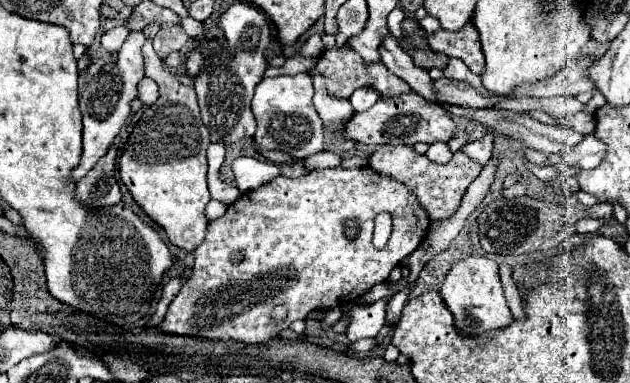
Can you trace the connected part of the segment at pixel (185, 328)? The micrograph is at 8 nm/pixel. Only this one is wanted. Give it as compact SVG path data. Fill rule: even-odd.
M364 166L364 168L328 168L328 170L314 170L314 172L308 172L300 178L286 178L286 176L278 176L274 178L272 182L260 186L258 190L252 190L248 194L242 194L234 204L230 204L230 208L224 212L224 216L216 218L214 222L210 222L210 226L206 228L206 238L204 242L194 250L194 274L192 278L180 288L178 296L170 302L168 306L168 312L166 312L166 318L164 322L158 326L160 332L164 334L180 334L180 336L194 336L194 338L204 338L204 340L236 340L236 342L252 342L252 344L264 344L264 342L270 342L272 338L276 338L282 330L286 330L294 320L306 320L306 316L314 310L330 310L330 308L336 308L336 306L342 306L342 304L348 304L352 300L356 300L358 296L362 296L364 292L368 292L374 284L380 284L380 282L386 282L388 280L388 274L390 270L402 260L406 258L408 254L412 254L420 242L424 240L426 232L428 232L428 226L430 226L430 218L426 214L426 210L422 208L422 204L418 204L416 196L412 196L412 192L408 192L408 188L404 188L404 184L400 184L398 180L388 180L388 176L380 176L378 172L374 172L372 168ZM378 212L388 212L394 220L394 230L392 230L392 236L388 240L388 244L382 248L382 250L376 250L372 246L372 232L374 232L374 218ZM348 220L358 220L360 222L360 234L358 238L354 240L348 240L344 236L344 222ZM236 250L242 250L244 252L244 260L240 264L234 264L230 260L232 252ZM276 304L286 304L288 308L288 318L280 324L272 322L270 320L270 310L276 306Z

